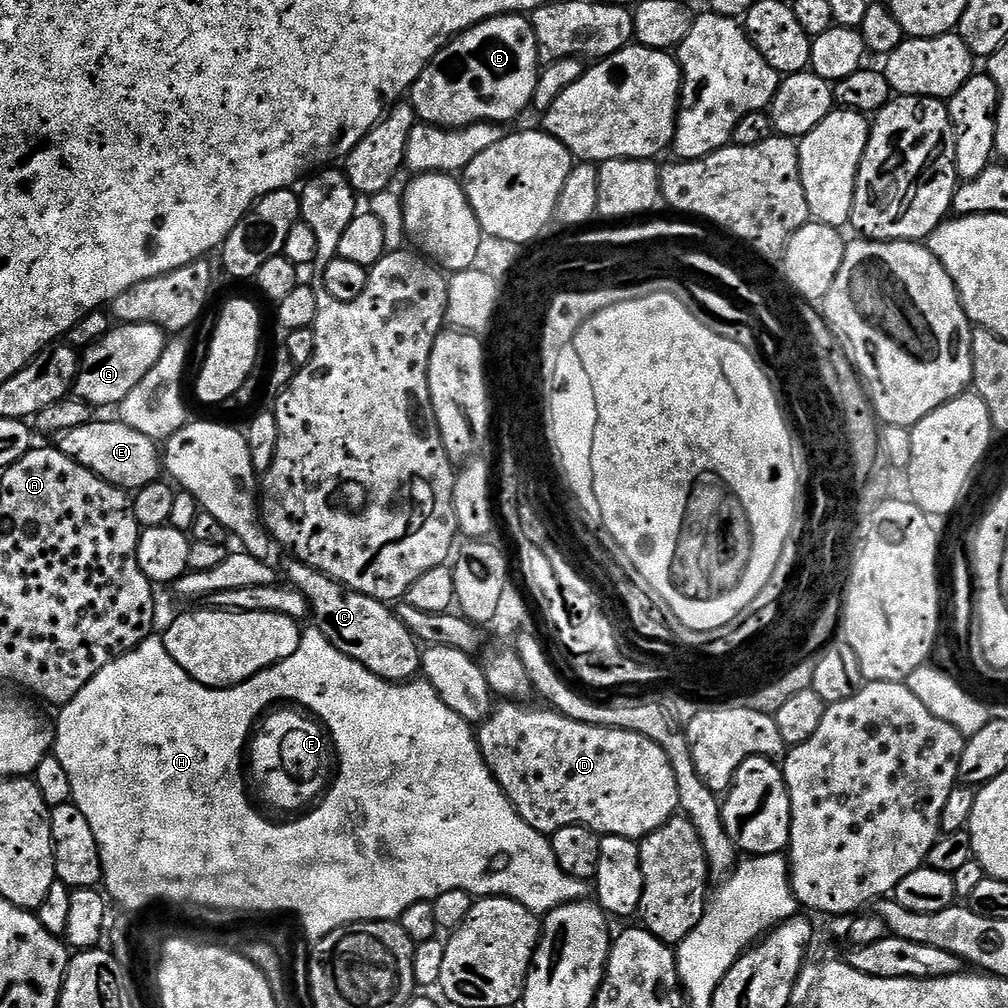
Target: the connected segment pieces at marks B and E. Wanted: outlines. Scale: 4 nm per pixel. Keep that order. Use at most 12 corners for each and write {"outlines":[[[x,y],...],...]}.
{"outlines":[[[495,16],[425,66],[423,123],[507,125],[542,61],[531,19]],[[119,418],[60,433],[62,454],[134,494],[161,445]]]}

